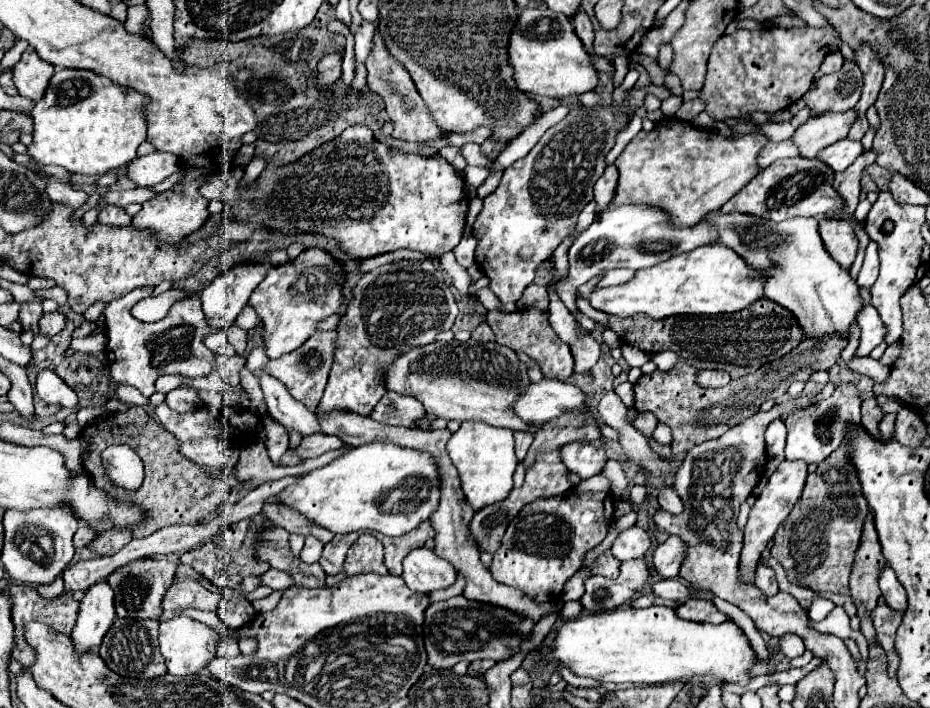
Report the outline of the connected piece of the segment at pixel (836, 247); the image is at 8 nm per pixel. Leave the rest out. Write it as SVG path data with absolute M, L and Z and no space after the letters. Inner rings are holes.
M821 218L819 220L819 234L821 240L827 248L827 252L845 268L849 270L851 264L855 262L859 242L853 232L853 224L845 220L829 220Z

